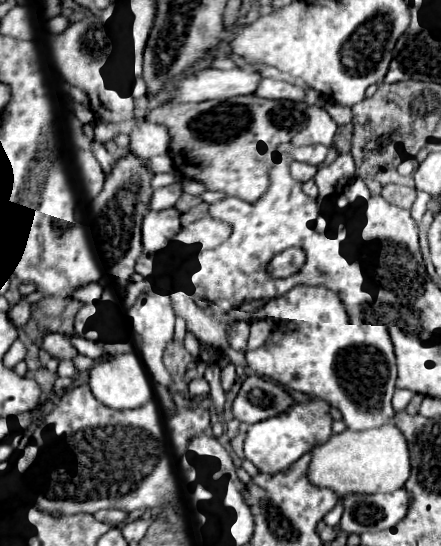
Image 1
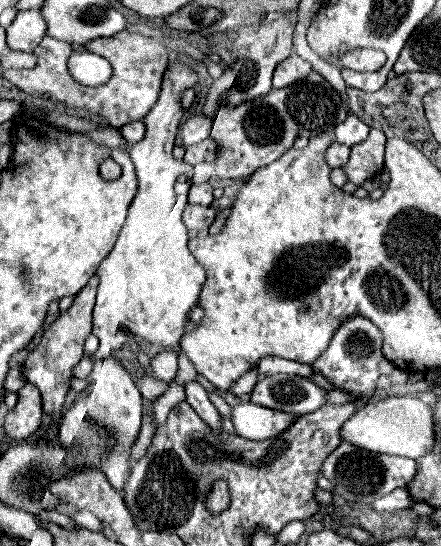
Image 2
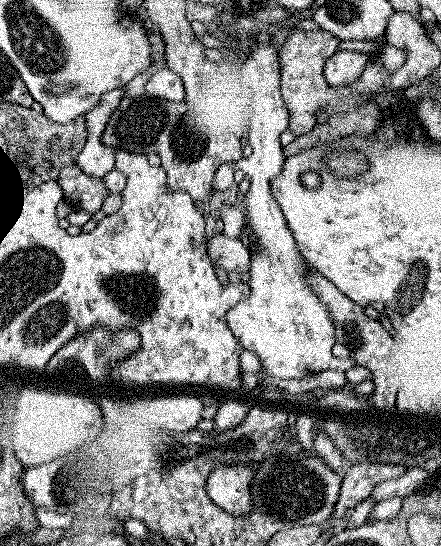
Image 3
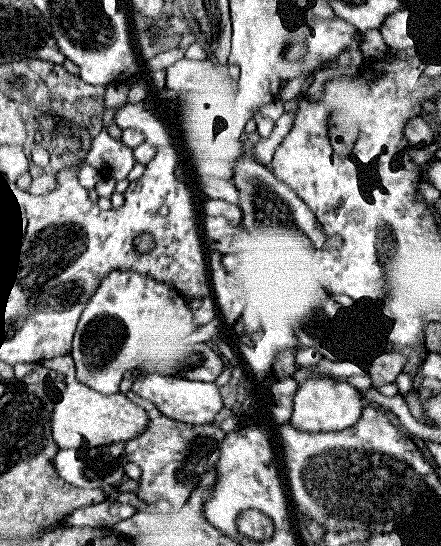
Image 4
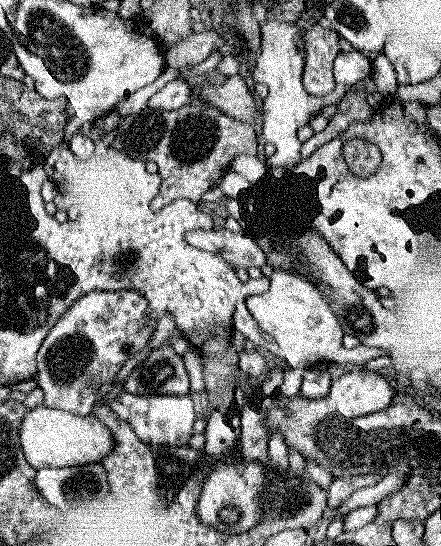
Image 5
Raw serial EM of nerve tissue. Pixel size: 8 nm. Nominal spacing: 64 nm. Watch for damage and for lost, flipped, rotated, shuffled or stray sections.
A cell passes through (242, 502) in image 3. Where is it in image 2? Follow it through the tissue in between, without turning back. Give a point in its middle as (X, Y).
(219, 497)

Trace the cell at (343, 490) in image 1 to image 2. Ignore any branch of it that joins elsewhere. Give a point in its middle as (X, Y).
(401, 426)

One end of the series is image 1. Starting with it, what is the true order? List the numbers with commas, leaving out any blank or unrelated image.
1, 4, 5, 3, 2

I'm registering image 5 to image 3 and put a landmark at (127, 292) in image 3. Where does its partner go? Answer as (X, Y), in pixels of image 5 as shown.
(117, 263)

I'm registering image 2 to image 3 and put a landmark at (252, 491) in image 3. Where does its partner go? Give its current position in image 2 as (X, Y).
(196, 497)

